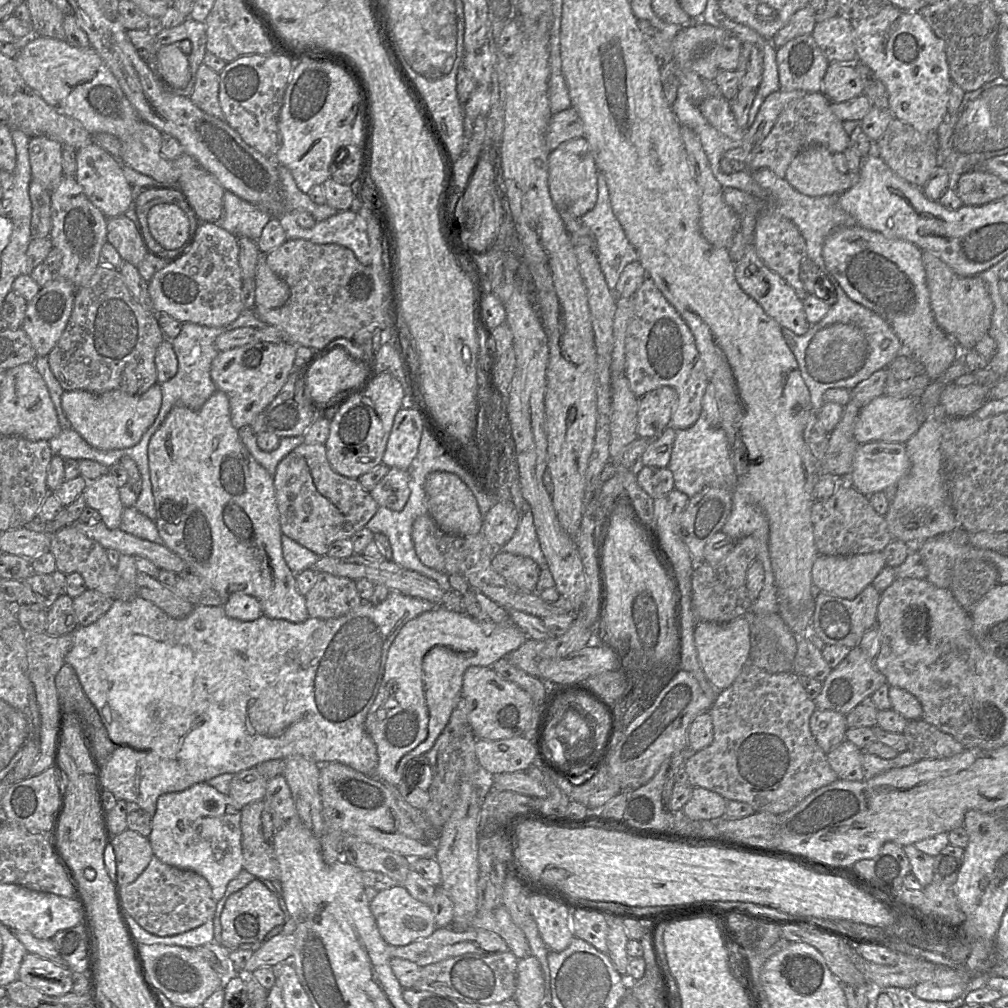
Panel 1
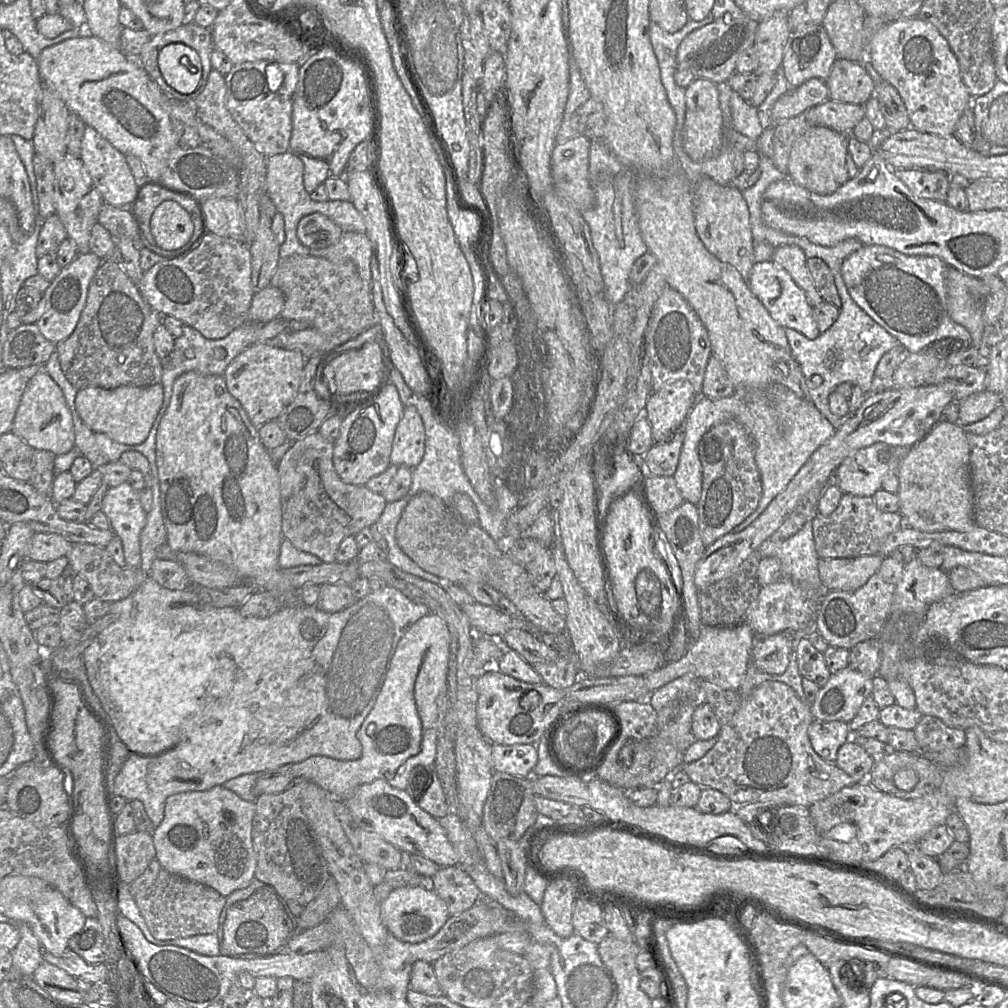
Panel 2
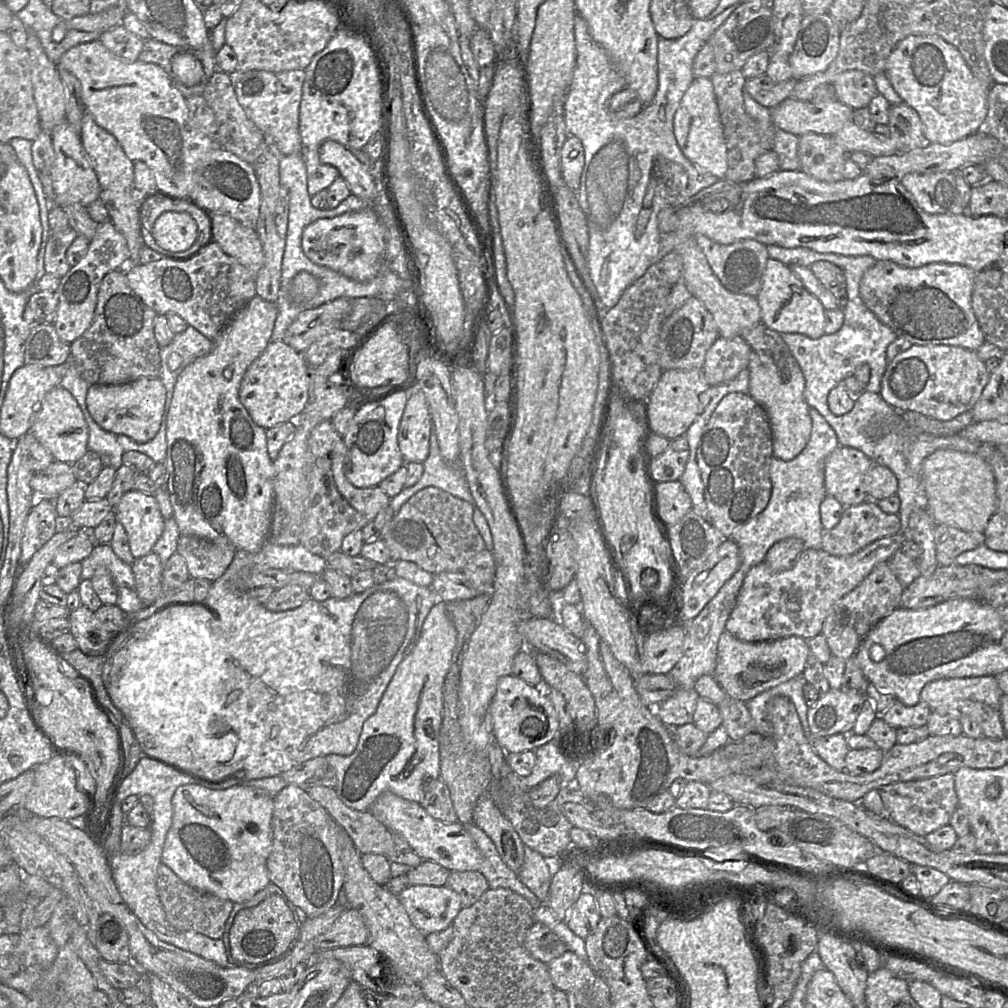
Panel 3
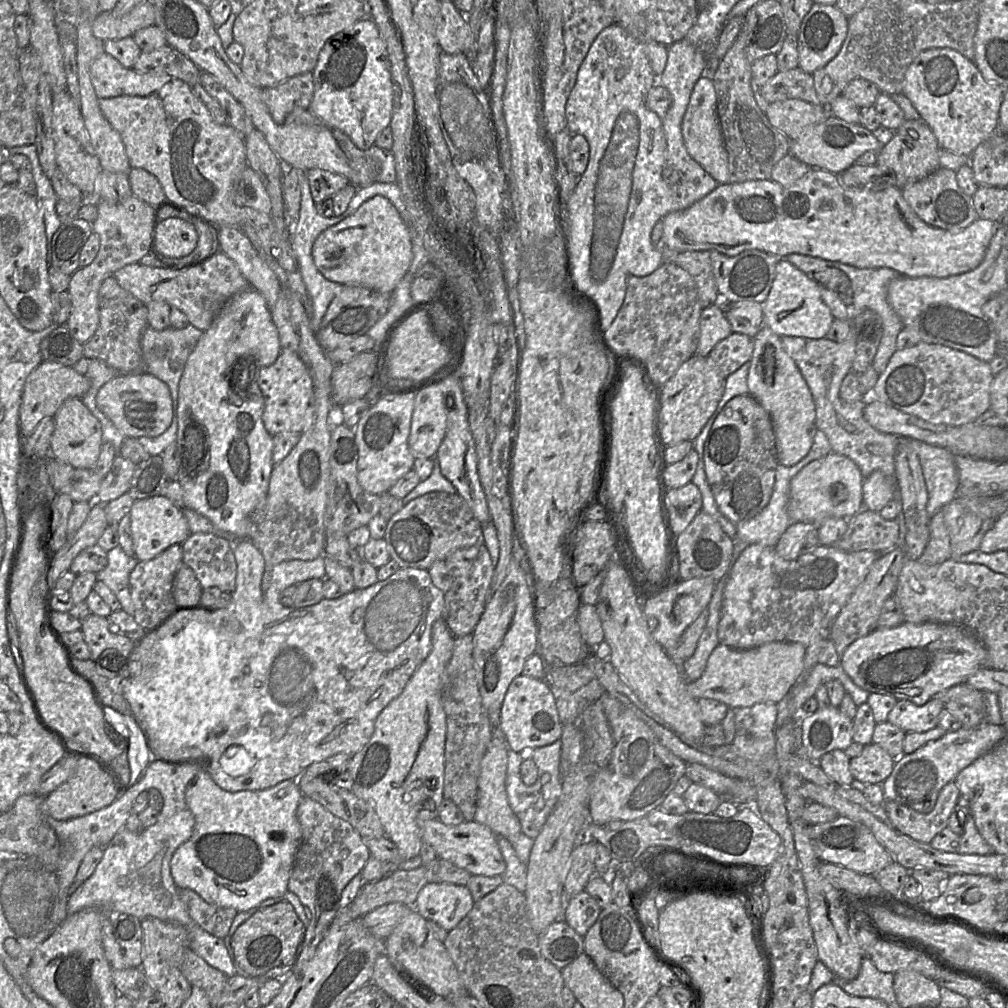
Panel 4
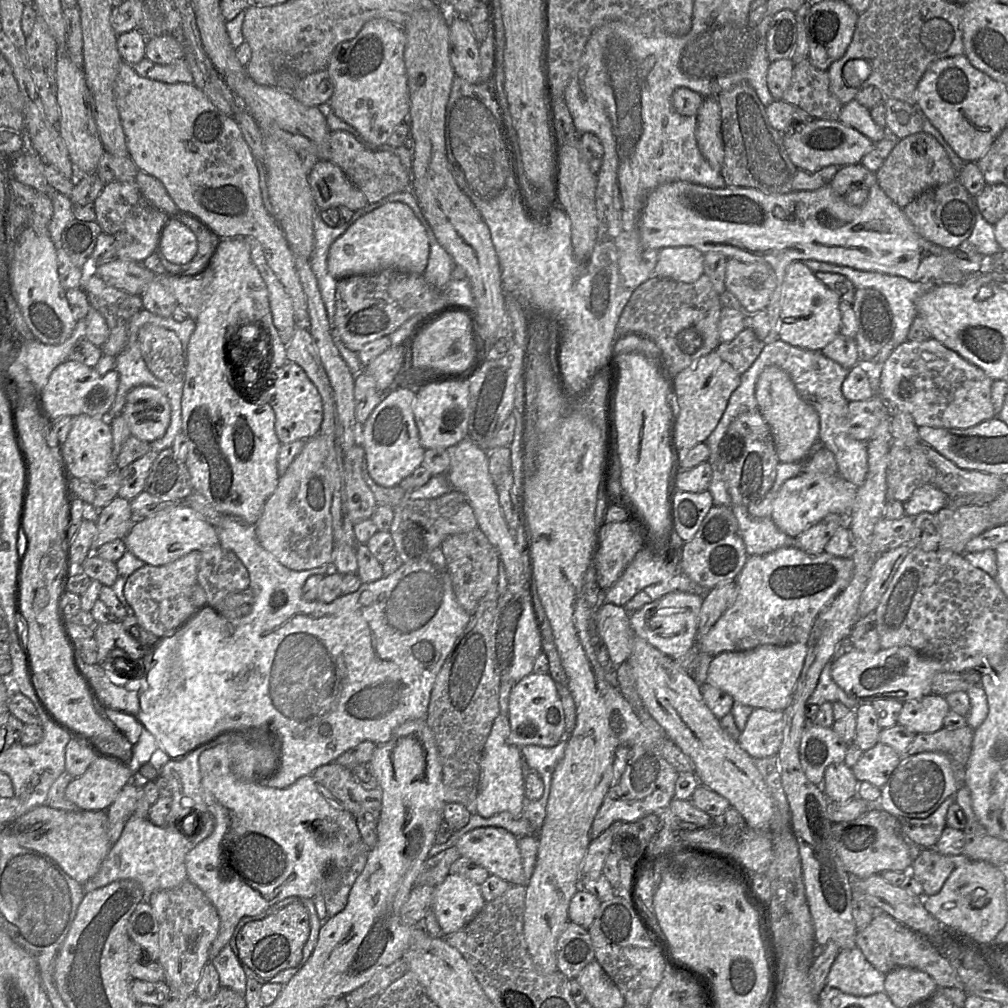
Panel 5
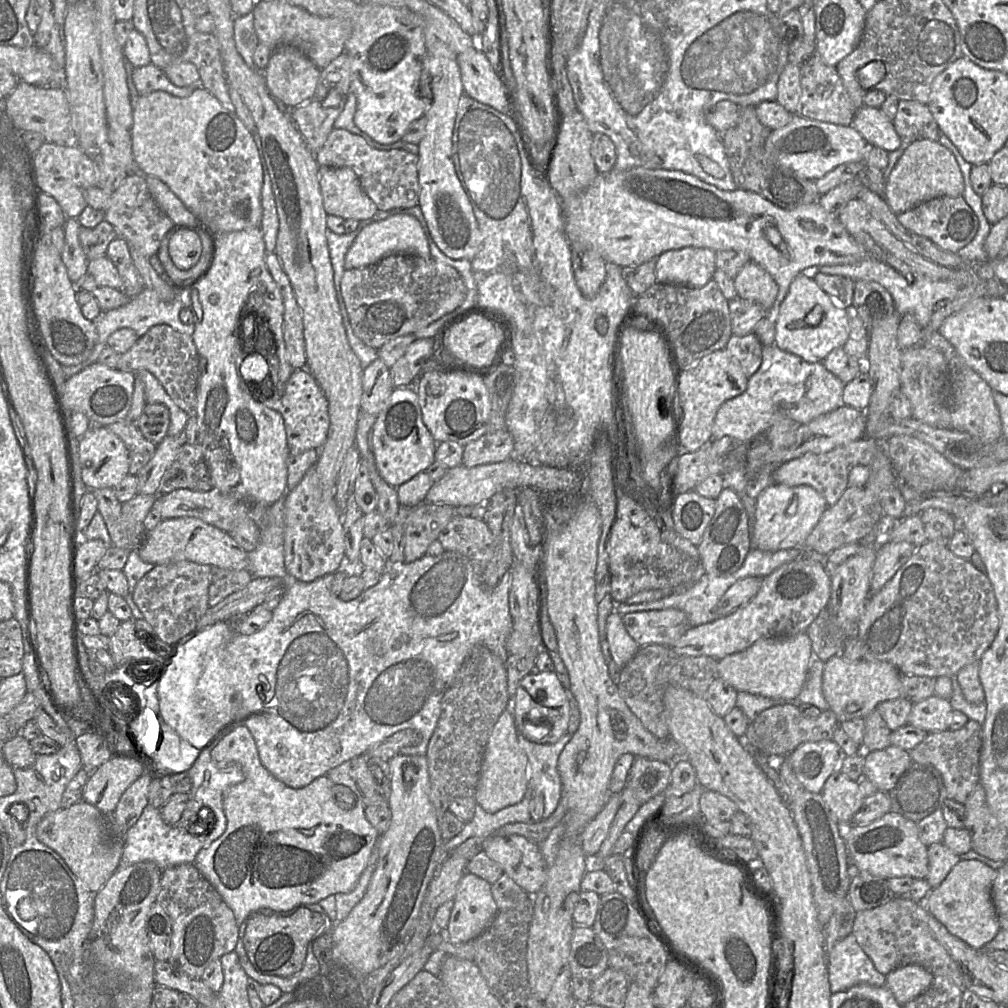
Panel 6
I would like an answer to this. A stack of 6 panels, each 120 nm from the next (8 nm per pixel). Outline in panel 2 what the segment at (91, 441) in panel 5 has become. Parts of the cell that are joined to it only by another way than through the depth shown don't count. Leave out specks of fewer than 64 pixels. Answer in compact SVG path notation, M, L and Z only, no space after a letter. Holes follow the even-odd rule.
M40 370L29 378L11 432L34 449L48 450L55 455L67 453L75 447L72 414L61 388L45 370Z

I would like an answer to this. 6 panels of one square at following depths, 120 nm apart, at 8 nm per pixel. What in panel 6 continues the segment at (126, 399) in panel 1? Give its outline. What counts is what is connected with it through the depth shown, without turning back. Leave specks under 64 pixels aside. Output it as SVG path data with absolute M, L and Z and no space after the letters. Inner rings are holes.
M147 403L136 422L141 434L157 445L167 435L170 422L168 408L163 404Z

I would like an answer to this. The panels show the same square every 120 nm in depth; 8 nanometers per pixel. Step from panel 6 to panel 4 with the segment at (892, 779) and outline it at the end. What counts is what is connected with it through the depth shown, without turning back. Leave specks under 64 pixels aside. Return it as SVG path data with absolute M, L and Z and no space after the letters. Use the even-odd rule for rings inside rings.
M871 743L849 762L855 784L882 784L892 772L895 758L878 744Z

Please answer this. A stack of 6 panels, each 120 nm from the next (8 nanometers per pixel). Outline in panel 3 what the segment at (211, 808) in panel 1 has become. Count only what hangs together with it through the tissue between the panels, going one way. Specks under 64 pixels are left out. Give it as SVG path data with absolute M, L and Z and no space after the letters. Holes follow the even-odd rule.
M186 784L177 788L172 805L173 820L165 840L162 863L182 881L233 903L250 900L270 883L267 859L273 844L273 797L250 786L214 790L200 784Z

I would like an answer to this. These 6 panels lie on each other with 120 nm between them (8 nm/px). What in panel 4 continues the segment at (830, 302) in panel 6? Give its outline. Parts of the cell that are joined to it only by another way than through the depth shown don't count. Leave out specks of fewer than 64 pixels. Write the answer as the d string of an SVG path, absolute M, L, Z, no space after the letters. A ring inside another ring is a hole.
M786 259L779 260L772 287L762 303L764 324L778 336L809 339L826 337L834 317L822 299L821 288L822 286L811 275L799 270Z

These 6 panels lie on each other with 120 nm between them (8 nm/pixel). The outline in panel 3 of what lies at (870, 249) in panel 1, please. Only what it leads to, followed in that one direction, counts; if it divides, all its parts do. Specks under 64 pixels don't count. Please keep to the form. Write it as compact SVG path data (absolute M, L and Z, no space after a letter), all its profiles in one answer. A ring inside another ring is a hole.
M877 260L860 281L860 296L881 322L912 345L950 345L975 352L985 343L972 309L976 274L958 264L937 262L909 268L889 260Z

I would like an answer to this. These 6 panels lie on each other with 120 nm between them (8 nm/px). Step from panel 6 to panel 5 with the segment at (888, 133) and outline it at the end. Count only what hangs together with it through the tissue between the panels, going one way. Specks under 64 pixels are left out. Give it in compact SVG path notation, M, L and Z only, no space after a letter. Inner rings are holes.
M856 100L842 106L839 121L869 138L873 143L881 141L887 129L879 127L871 118L870 110Z

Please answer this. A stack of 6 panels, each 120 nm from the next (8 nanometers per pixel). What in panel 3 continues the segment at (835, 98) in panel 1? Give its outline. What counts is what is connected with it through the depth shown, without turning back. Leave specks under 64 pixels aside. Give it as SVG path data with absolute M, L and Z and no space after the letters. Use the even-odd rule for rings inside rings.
M847 70L836 75L832 85L836 100L853 110L868 107L878 94L874 78L860 70Z

